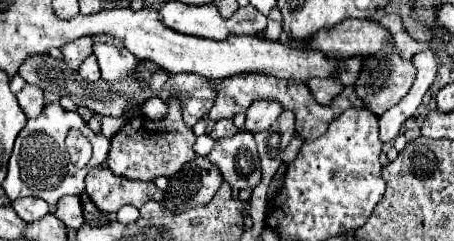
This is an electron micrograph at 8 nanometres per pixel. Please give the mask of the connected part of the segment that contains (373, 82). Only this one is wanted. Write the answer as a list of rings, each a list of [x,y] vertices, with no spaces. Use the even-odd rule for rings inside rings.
[[[393,47],[391,51],[383,51],[363,61],[363,71],[361,71],[359,81],[355,83],[355,91],[365,101],[365,107],[373,115],[381,115],[407,95],[413,79],[415,79],[415,67],[411,65],[411,61],[403,61],[399,57],[399,51]]]

